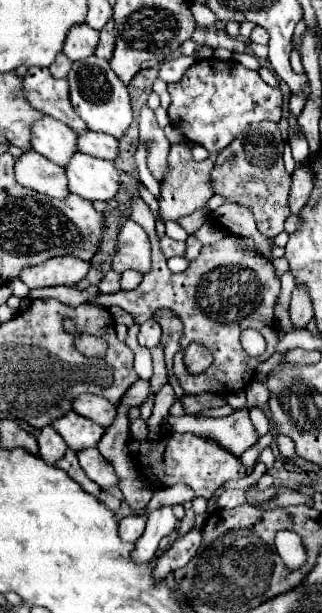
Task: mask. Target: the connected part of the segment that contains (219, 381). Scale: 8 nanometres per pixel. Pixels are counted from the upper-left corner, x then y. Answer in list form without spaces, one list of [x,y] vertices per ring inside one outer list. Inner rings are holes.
[[[136,198],[130,208],[130,218],[138,222],[152,242],[152,272],[144,276],[140,286],[130,292],[116,292],[116,294],[102,294],[98,292],[92,304],[112,308],[120,306],[124,308],[136,324],[144,324],[146,320],[152,320],[154,314],[162,308],[174,312],[182,324],[184,334],[180,338],[180,352],[174,356],[174,374],[184,388],[184,394],[202,394],[202,392],[214,392],[220,396],[228,396],[232,392],[242,390],[252,382],[252,374],[256,366],[264,360],[268,360],[274,354],[274,346],[278,344],[276,326],[274,326],[274,306],[278,302],[280,294],[280,280],[274,276],[274,266],[266,258],[248,252],[240,246],[238,238],[226,236],[224,240],[204,246],[198,254],[198,258],[188,266],[186,272],[174,274],[166,266],[166,256],[160,252],[160,238],[156,234],[156,220],[150,212],[150,208],[144,204],[142,198]],[[246,328],[258,330],[266,338],[266,352],[252,358],[244,352],[240,344],[240,332]],[[190,342],[204,344],[212,354],[214,362],[204,374],[190,374],[182,362],[182,350]]]

